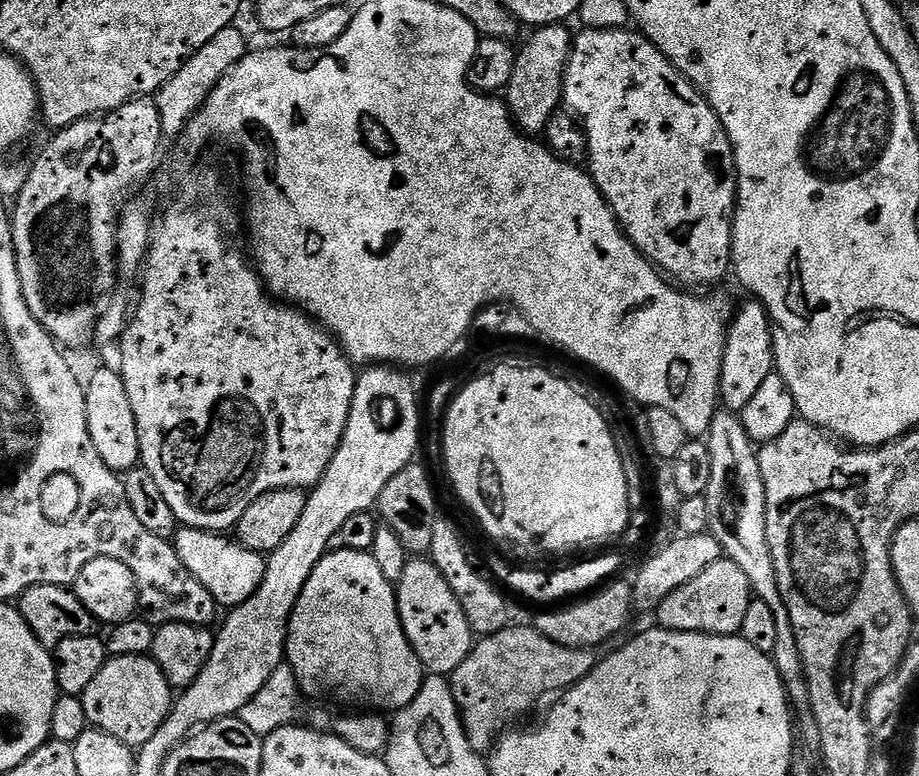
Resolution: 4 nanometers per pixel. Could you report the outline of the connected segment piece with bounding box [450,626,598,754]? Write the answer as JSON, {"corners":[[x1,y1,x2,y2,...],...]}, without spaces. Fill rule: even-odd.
{"corners":[[509,626,498,634,479,637,473,643,470,654,462,662,462,666,458,666,458,670,450,677,466,738,469,739,473,750,479,754,487,753,501,733,511,725,508,724,511,720,526,715,543,696,548,696,551,692,563,693,582,678,586,678,586,674,590,674,590,670,598,663,596,654,591,648,567,648,558,642,550,642,550,638,546,638,532,626]]}

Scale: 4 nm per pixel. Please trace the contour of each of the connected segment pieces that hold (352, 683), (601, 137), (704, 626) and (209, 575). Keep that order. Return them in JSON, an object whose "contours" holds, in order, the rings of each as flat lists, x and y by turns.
{"contours":[[[337,547,324,553,324,557,314,566,310,578,306,578,306,586,302,586,298,602,292,607,292,614,288,618,288,631,286,633,286,662,294,670,296,681,300,684,301,693,305,697,317,696,320,700,333,700,336,704,349,704,352,710,375,710,380,714,395,714,400,709,413,702,419,692,420,684,423,683,426,669,420,663,418,654,410,646,406,634,402,630,402,622,396,605,396,589,394,584,386,580,382,574,381,567,375,562,371,551,360,551,358,549,346,549]],[[627,27,612,28,612,29,591,29,581,31,581,36,577,35,572,42,572,51,568,53,568,65,564,67,564,90,562,93,562,104,567,111,571,112,576,117,577,121,582,125,584,130,584,137,588,143,588,154,586,157,586,171,589,176,592,177,592,181,598,186,598,190,603,194,604,201,610,206,610,210,616,215,616,220,620,223,620,228,624,231,624,235,628,237,628,241,631,242,636,249,643,254,646,259,652,264,655,264,657,269,669,281,675,282,681,289,684,290,704,290,707,284,716,284,724,275,729,275,730,265,732,263,732,214,736,207,736,173,734,171,734,165,732,163,732,147,728,142,728,136,724,133,724,127,720,120,714,114,714,110,708,104,708,100,700,93,700,91,690,83,681,72,679,72,674,65,669,62,668,59,663,56,660,51,657,50,651,42,647,40,639,31,631,30,628,32]],[[722,558,714,566,706,566,702,574,690,578,682,586,672,588,661,599,660,607,655,609,659,627,675,632,705,632,711,636,735,636,740,631,746,610,754,599,753,581,746,578,744,568,736,565,732,558]],[[179,527,172,538,172,545,178,558,201,582,219,607,233,608,249,603,265,576,267,559,263,553,244,548,239,541,231,540,219,533,207,532,201,528]]]}

